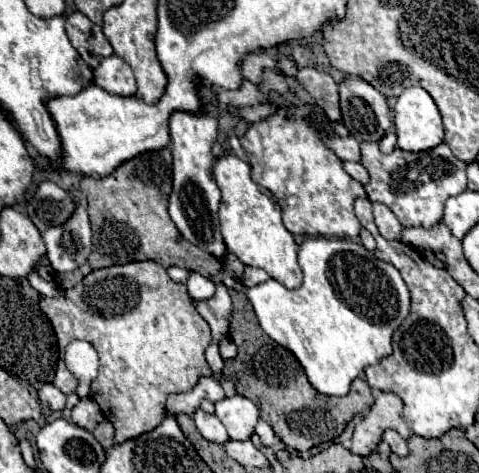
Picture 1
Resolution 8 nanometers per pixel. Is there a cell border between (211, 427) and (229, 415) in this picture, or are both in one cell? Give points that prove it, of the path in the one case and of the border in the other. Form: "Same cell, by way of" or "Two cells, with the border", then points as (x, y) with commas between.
Two cells, with the border (215, 413), (217, 415), (217, 418), (219, 418), (219, 420), (221, 421), (221, 424), (225, 426), (227, 434), (229, 435), (230, 439)

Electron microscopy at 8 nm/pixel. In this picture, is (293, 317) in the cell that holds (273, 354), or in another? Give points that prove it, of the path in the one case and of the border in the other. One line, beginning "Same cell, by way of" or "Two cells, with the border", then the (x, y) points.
Two cells, with the border (247, 296), (253, 305), (263, 332), (297, 357), (297, 360), (299, 360), (304, 368), (311, 386), (319, 394), (341, 396)

